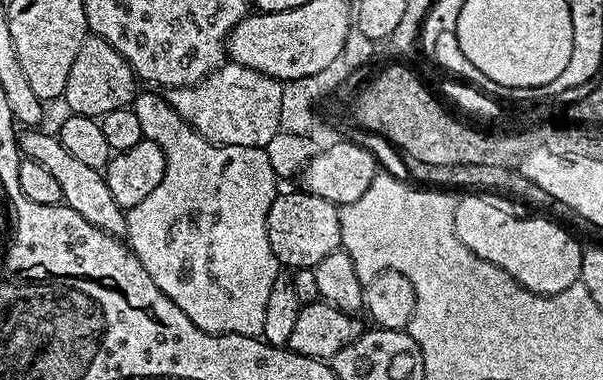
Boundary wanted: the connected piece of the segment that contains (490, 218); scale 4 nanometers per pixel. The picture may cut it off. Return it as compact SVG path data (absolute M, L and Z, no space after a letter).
M484 193L461 195L464 196L456 199L454 229L458 241L462 241L470 253L482 257L482 261L490 261L490 265L498 265L498 269L510 273L514 281L536 295L557 295L579 280L582 247L564 228L567 226L548 217L523 219L507 211L503 202Z

